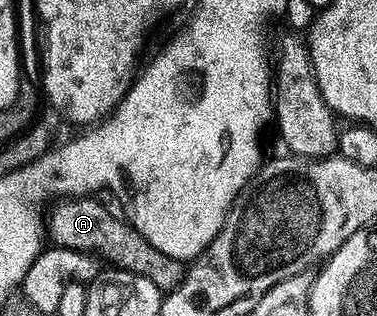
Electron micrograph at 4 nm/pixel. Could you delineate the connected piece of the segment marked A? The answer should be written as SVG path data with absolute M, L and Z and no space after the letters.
M88 196L56 201L50 207L49 217L45 222L45 230L50 241L66 250L79 250L83 254L96 255L104 263L120 270L145 276L162 292L176 290L183 282L184 263L157 252L157 248L153 248L153 244L146 242L122 217L114 218L98 202L99 200L98 197Z

